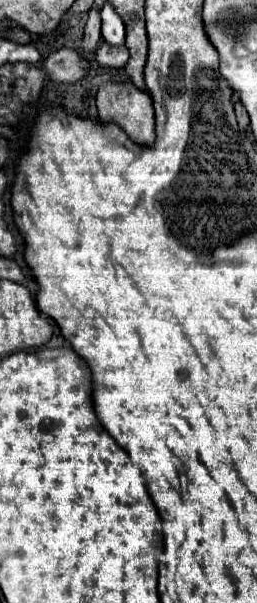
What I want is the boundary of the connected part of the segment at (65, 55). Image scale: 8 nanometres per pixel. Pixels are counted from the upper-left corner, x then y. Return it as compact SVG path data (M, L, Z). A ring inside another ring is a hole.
M65 47L65 49L51 53L43 61L43 69L47 71L47 77L53 83L75 83L81 77L85 77L89 63L83 59L79 51Z

